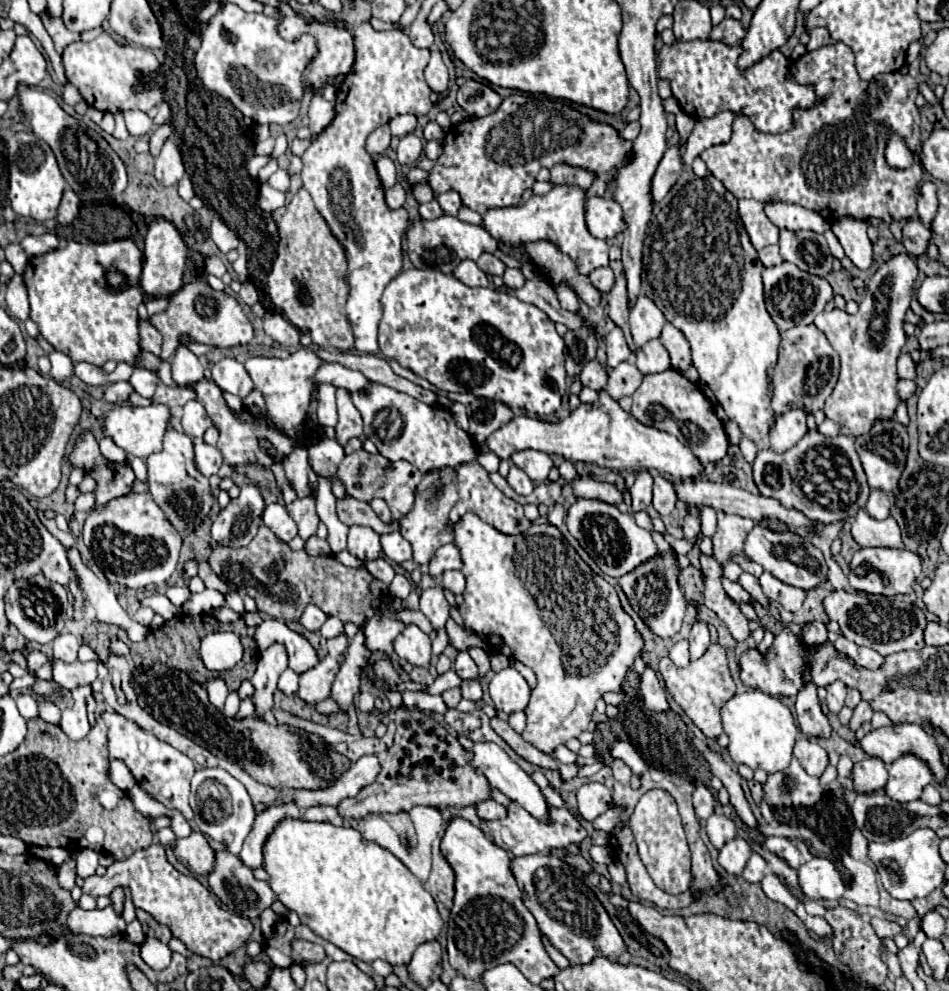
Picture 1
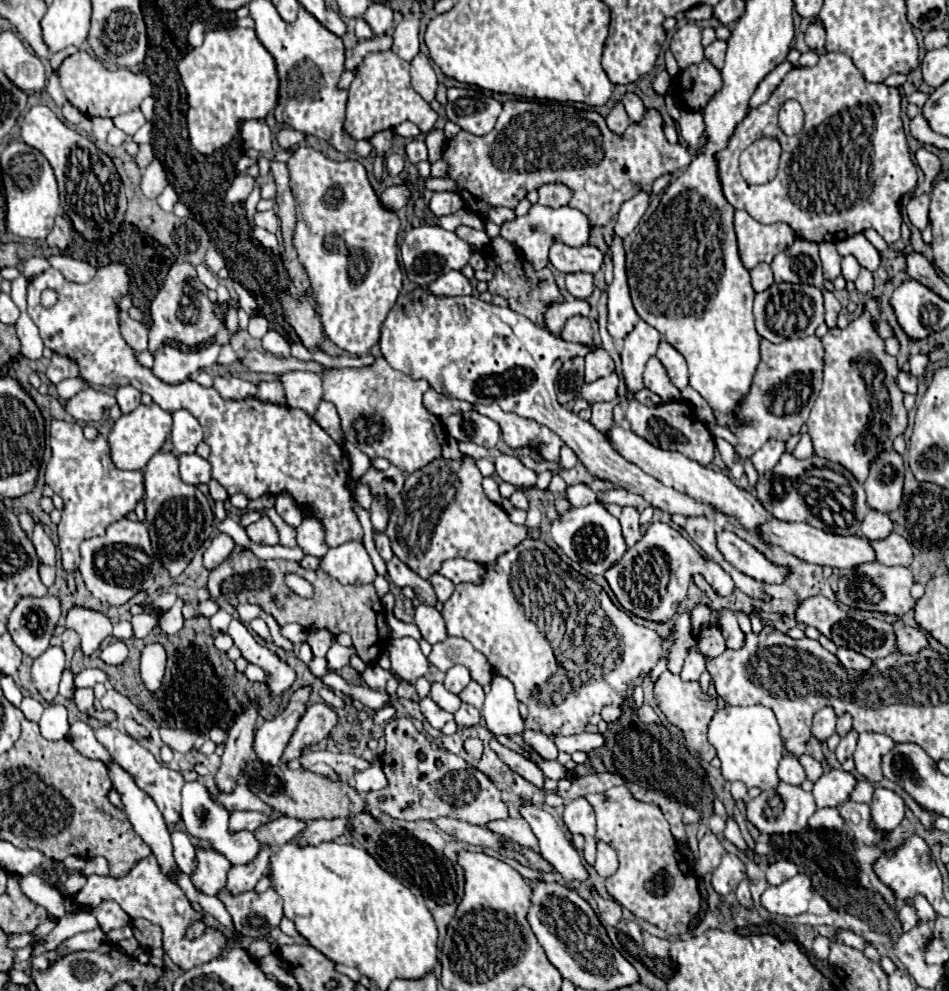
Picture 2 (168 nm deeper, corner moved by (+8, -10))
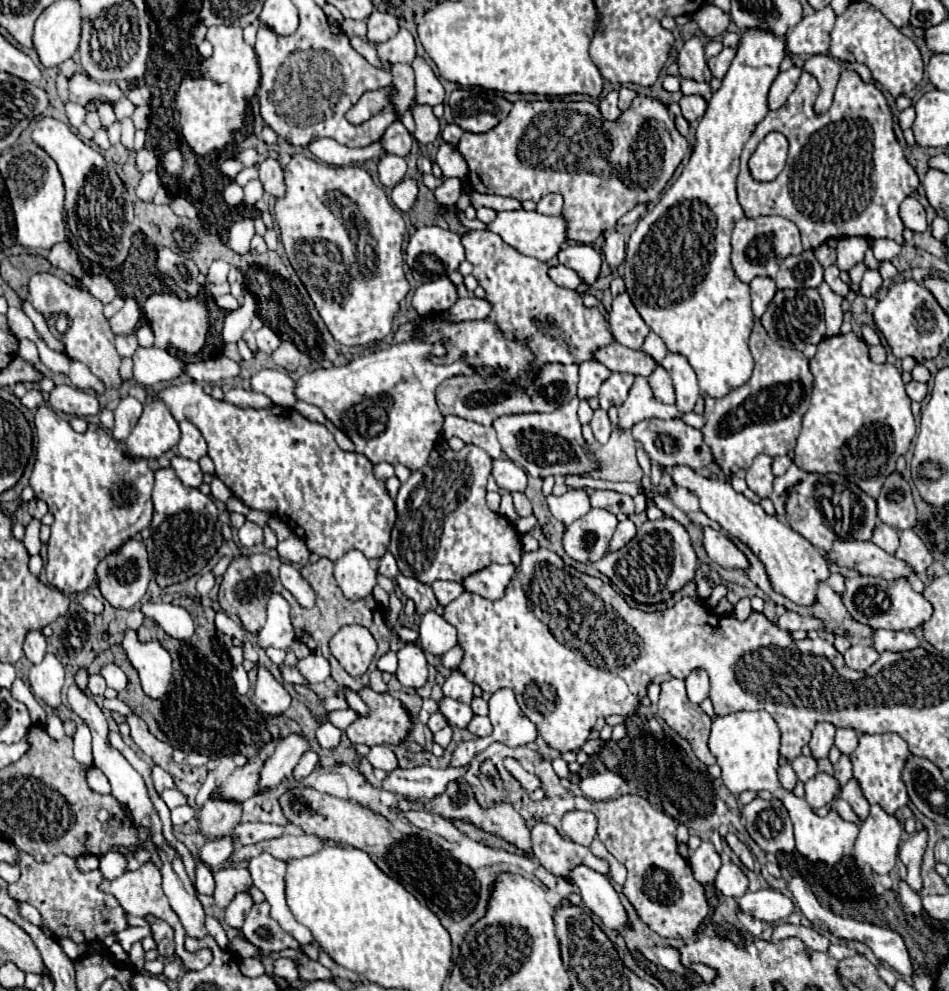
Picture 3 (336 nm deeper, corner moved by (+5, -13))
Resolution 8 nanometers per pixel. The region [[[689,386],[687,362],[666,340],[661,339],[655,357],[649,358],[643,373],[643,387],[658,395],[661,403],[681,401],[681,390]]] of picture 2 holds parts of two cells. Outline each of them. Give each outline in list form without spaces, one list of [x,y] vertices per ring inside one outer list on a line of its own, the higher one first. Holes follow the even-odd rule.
[[[661,339],[655,358],[662,362],[662,366],[664,366],[668,378],[670,378],[675,388],[681,391],[684,387],[689,386],[687,362],[674,346]]]
[[[649,358],[643,373],[643,387],[658,395],[661,403],[681,401],[681,391],[675,388],[658,358]]]

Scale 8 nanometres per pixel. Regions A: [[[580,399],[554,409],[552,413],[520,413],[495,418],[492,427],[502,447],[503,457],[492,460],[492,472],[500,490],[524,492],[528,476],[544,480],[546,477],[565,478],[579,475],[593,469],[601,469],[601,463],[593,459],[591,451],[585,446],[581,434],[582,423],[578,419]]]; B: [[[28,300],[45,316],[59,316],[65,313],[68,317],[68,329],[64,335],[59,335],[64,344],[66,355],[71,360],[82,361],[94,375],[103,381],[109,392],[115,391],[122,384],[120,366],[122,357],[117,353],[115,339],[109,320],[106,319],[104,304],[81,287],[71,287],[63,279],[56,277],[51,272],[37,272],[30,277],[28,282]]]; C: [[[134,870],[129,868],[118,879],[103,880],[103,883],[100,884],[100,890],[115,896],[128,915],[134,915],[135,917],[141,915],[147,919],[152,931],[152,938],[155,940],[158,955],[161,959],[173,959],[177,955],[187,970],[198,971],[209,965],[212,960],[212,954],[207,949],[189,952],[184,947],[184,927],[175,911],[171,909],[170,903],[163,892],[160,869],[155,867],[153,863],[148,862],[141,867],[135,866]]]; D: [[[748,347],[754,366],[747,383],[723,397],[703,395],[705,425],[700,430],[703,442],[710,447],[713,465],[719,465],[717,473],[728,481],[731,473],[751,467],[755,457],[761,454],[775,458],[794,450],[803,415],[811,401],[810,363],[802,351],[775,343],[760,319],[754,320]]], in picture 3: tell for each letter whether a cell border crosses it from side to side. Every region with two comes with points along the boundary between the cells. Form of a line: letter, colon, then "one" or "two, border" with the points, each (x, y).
A: two, border (503, 457), (508, 457), (528, 475)
B: one
C: two, border (143, 917), (153, 915), (164, 920), (169, 925), (173, 930), (174, 951), (176, 954)
D: one

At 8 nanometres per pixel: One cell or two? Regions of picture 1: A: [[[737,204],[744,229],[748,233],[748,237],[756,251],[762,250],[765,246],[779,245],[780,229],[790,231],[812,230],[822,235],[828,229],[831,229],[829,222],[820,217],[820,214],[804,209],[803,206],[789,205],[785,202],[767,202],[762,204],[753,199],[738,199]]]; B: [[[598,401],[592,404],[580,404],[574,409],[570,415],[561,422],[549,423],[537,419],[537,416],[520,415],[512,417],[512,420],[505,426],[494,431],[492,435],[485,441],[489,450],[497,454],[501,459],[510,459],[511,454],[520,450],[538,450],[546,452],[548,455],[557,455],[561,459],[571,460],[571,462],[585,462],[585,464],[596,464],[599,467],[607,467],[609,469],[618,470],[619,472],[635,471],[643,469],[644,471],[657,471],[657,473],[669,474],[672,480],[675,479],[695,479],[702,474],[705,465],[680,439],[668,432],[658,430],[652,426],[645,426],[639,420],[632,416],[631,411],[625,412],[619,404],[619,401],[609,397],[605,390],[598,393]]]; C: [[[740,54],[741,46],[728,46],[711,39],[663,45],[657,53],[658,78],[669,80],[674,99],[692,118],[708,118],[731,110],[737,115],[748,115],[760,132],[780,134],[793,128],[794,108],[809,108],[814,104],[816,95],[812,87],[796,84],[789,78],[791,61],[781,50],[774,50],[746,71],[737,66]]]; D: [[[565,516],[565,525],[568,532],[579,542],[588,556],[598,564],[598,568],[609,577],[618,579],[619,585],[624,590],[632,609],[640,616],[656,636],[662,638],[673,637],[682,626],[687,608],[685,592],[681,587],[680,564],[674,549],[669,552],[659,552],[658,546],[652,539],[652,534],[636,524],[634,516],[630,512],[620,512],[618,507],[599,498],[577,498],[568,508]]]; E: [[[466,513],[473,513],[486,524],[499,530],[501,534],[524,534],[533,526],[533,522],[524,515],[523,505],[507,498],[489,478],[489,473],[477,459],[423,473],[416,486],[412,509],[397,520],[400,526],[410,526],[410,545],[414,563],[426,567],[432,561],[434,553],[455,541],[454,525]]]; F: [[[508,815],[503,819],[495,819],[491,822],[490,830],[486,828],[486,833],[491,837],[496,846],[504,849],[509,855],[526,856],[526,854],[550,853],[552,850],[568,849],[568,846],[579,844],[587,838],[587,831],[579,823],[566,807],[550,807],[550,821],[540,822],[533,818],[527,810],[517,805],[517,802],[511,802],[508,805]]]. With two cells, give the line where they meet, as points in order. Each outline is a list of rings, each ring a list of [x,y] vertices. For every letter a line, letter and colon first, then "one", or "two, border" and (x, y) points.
A: two, border (763, 204), (765, 214), (779, 229)
B: one
C: one
D: two, border (658, 553), (641, 561), (616, 578)
E: one
F: one

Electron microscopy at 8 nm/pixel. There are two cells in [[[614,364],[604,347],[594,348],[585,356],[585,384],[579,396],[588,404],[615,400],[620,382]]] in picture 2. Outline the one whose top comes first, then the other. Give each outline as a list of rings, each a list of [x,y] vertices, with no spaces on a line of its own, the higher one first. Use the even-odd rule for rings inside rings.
[[[604,347],[594,348],[585,356],[585,383],[595,382],[604,376],[615,373],[614,360]]]
[[[612,373],[610,376],[595,380],[595,382],[583,384],[579,396],[591,405],[596,402],[615,400],[619,384],[617,374]]]

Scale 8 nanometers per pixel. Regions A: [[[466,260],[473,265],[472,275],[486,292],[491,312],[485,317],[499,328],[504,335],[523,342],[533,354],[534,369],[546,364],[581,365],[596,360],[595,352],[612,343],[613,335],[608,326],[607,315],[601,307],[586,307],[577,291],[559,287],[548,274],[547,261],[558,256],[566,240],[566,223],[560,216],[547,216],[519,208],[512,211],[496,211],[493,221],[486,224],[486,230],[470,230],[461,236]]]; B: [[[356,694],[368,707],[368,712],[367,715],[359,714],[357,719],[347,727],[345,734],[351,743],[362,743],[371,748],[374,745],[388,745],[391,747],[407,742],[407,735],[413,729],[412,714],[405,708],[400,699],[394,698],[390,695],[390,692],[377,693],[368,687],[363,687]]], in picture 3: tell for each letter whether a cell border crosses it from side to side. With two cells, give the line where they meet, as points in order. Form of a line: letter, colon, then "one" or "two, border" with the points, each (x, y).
A: two, border (486, 230), (495, 232), (522, 254), (545, 262)
B: one

